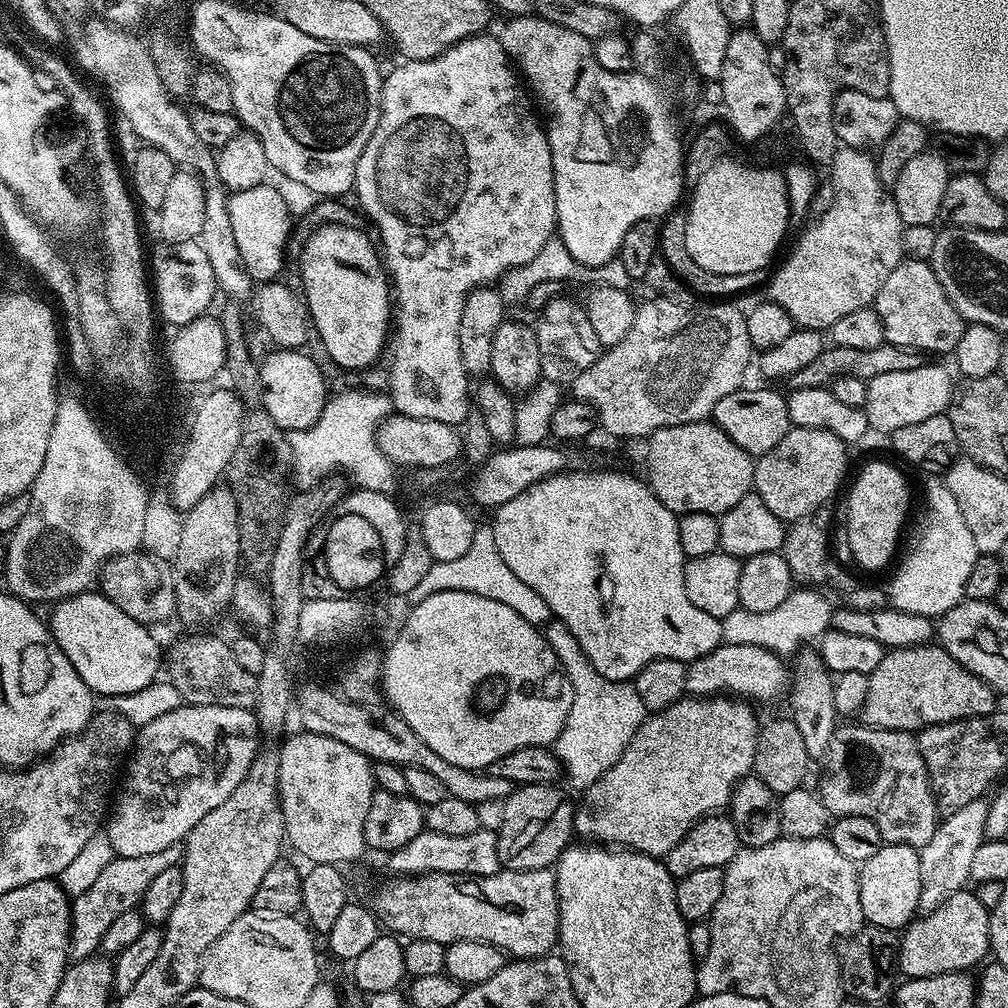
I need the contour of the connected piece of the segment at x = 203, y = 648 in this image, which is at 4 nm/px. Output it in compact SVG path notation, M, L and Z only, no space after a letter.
M208 636L205 640L180 640L172 649L167 649L166 652L166 672L169 672L170 683L176 687L177 697L185 704L201 704L202 706L230 706L231 708L250 708L255 709L256 699L258 698L258 682L256 681L256 676L250 674L246 670L242 670L242 666L238 666L238 662L234 659L234 654L232 653L229 641L226 639L219 640L216 636Z

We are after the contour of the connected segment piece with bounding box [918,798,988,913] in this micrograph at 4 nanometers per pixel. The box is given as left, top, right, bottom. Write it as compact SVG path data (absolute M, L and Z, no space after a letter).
M981 798L974 802L966 802L966 806L962 806L962 810L947 813L937 823L934 838L930 838L930 842L926 842L926 846L918 849L920 869L922 870L922 894L919 906L921 913L934 911L938 906L942 906L942 902L946 902L946 898L961 891L967 885L964 883L969 883L974 850L978 850L978 846L986 839L984 827L987 813L987 799Z

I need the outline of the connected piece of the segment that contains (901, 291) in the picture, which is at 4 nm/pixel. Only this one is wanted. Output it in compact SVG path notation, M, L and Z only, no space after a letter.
M905 258L898 266L894 266L894 270L890 270L890 278L886 278L886 282L882 282L882 290L878 290L874 307L878 318L884 323L885 341L899 348L911 348L913 352L921 354L927 352L952 354L966 327L966 321L951 304L950 298L946 296L932 265L927 260Z

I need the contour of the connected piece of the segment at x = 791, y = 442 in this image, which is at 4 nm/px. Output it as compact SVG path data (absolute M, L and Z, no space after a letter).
M813 428L788 429L788 432L764 456L756 460L756 473L752 483L755 495L766 502L766 507L779 520L791 522L801 520L814 510L825 507L828 499L840 488L844 471L848 468L849 445L843 444L830 430Z

